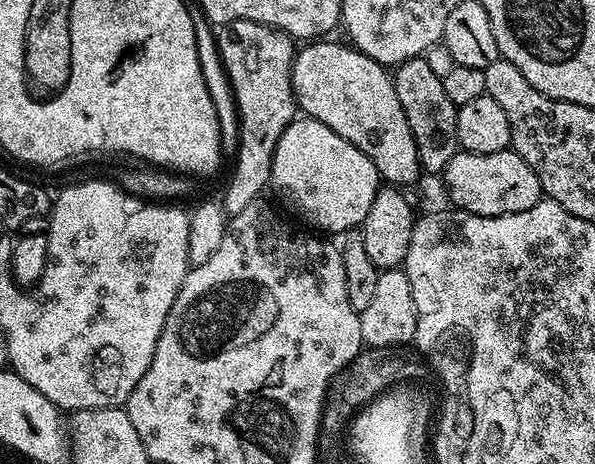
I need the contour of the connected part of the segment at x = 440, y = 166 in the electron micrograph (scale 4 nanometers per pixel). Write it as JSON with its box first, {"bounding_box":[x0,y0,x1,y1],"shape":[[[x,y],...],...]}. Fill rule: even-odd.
{"bounding_box":[393,56,460,176],"shape":[[[420,56],[401,63],[394,71],[393,81],[397,100],[401,100],[401,108],[405,108],[405,120],[409,120],[409,132],[413,132],[413,140],[417,144],[419,165],[426,173],[428,170],[439,176],[460,149],[457,140],[457,107],[453,100],[449,100],[449,96],[445,96],[440,71],[435,71],[427,60]]]}

